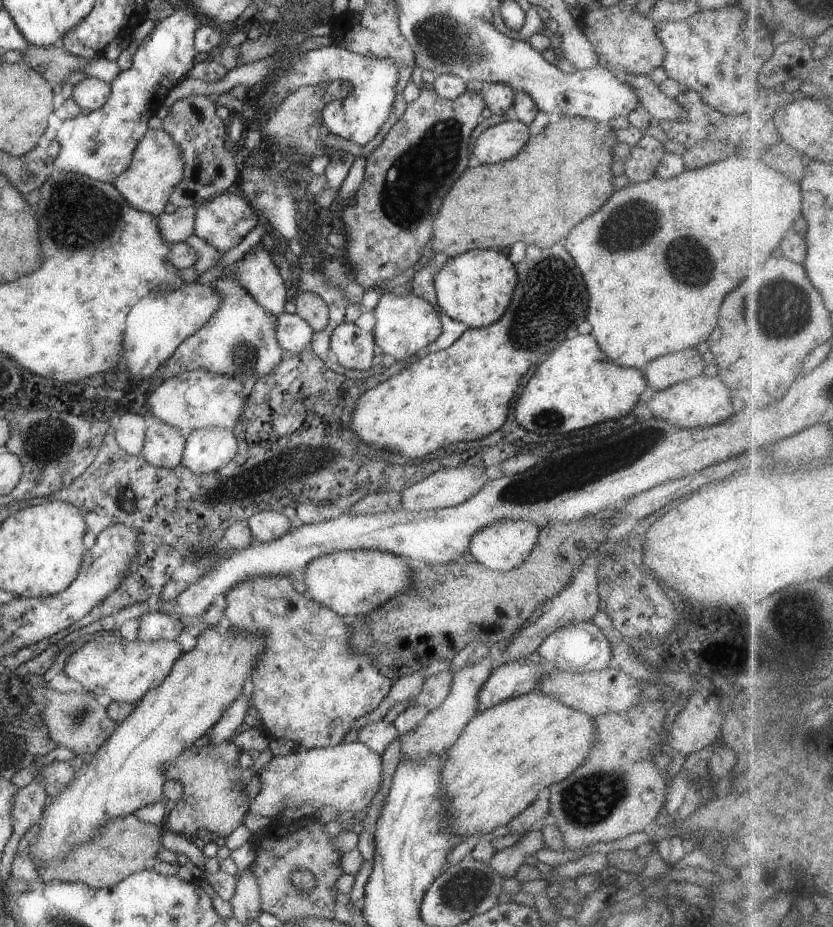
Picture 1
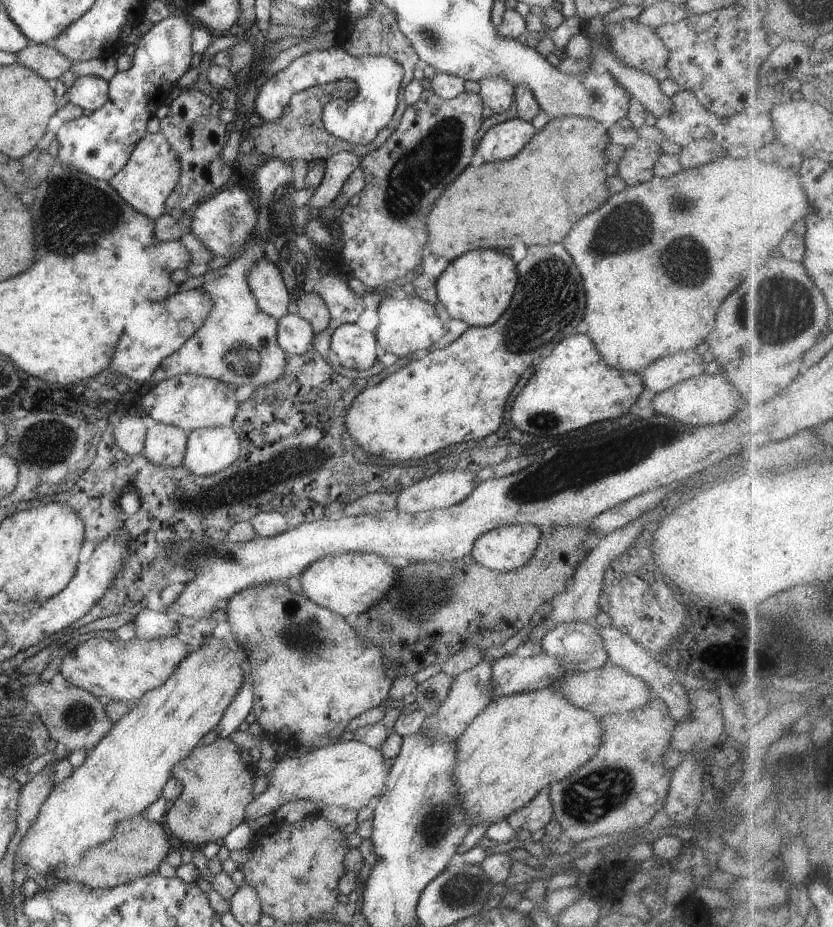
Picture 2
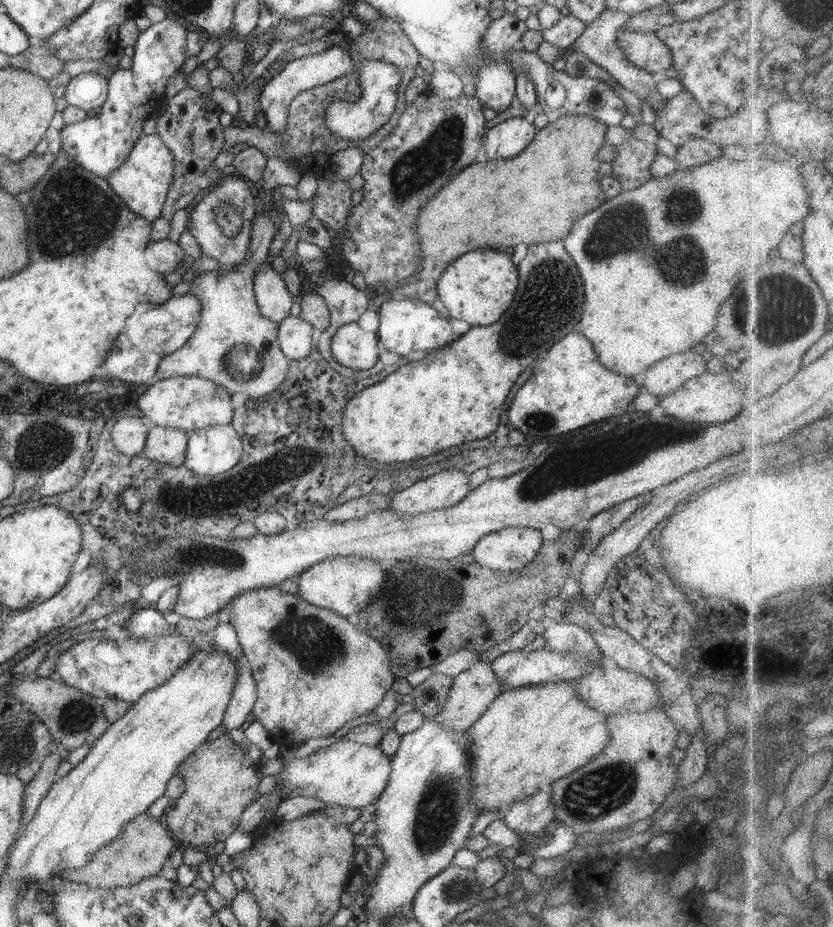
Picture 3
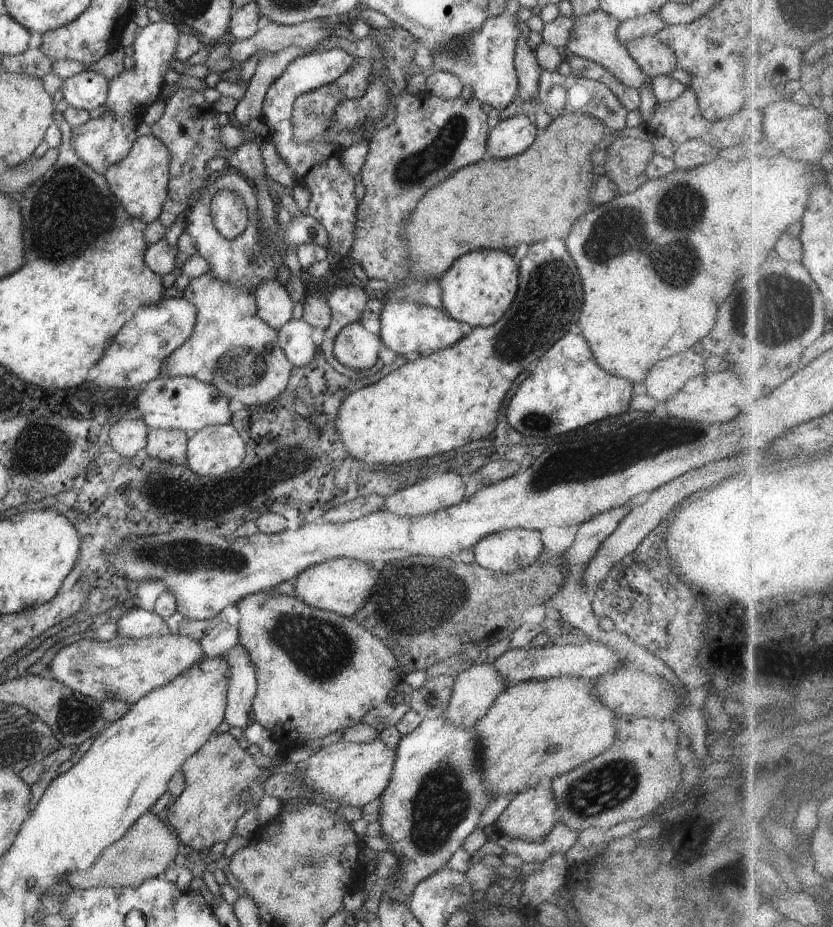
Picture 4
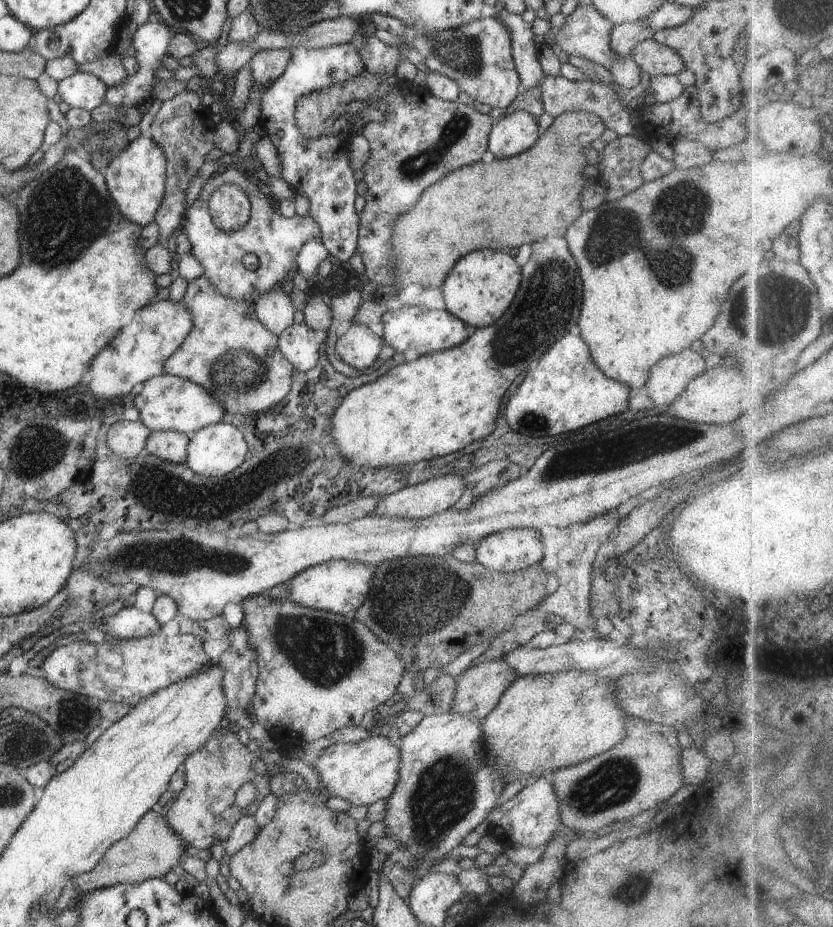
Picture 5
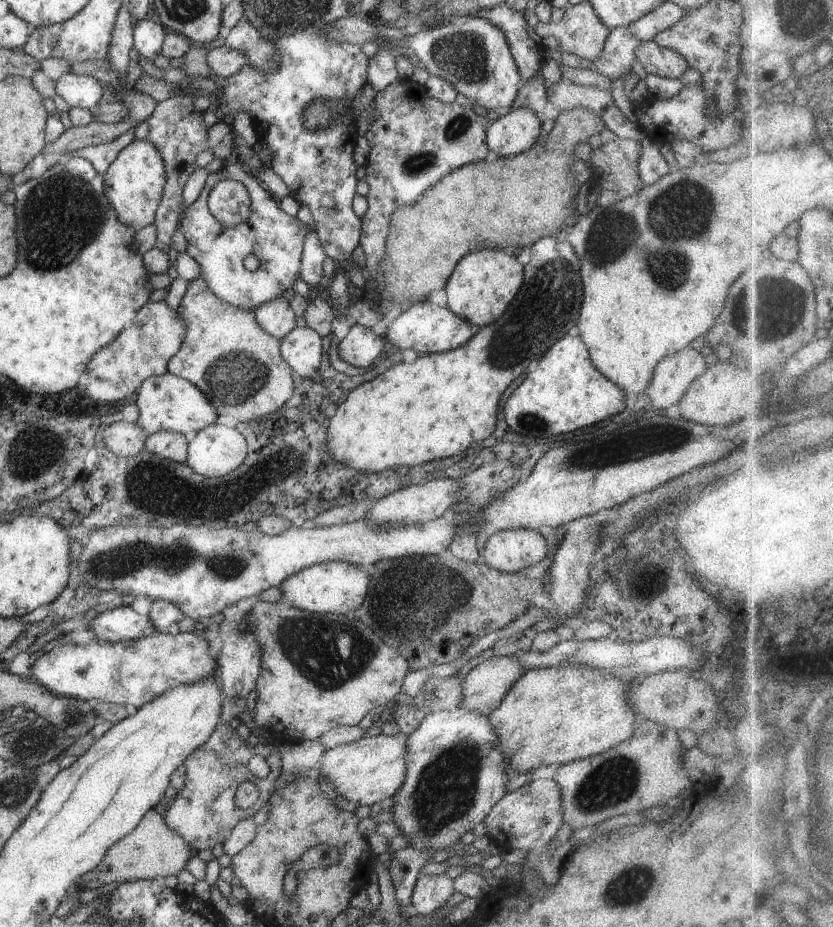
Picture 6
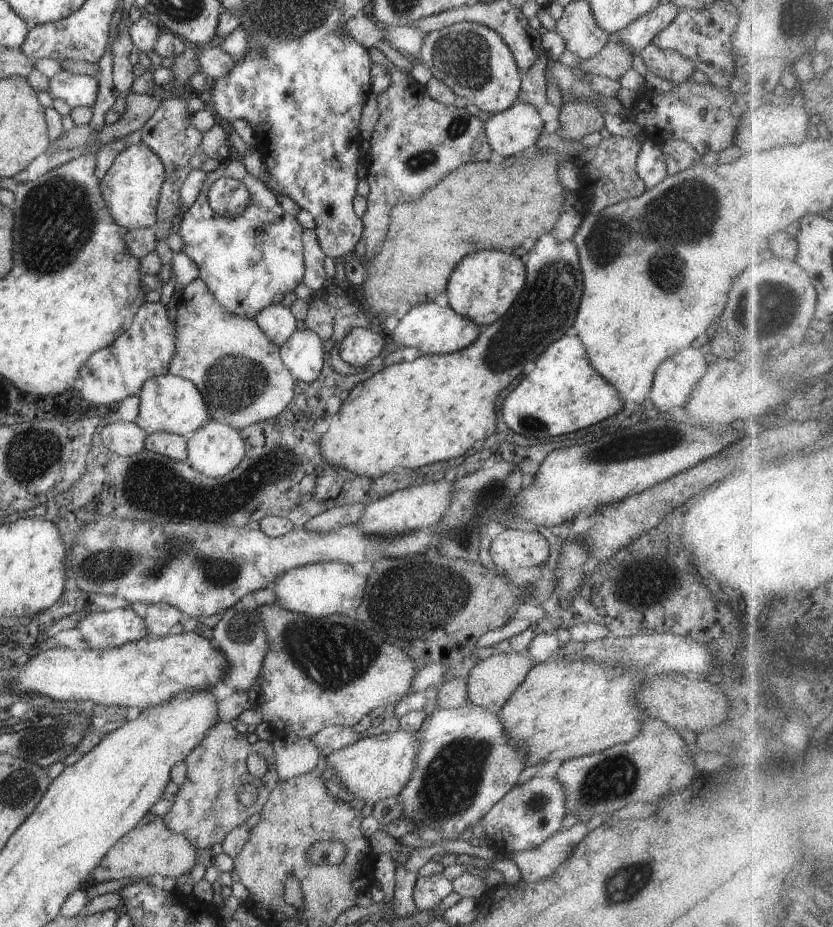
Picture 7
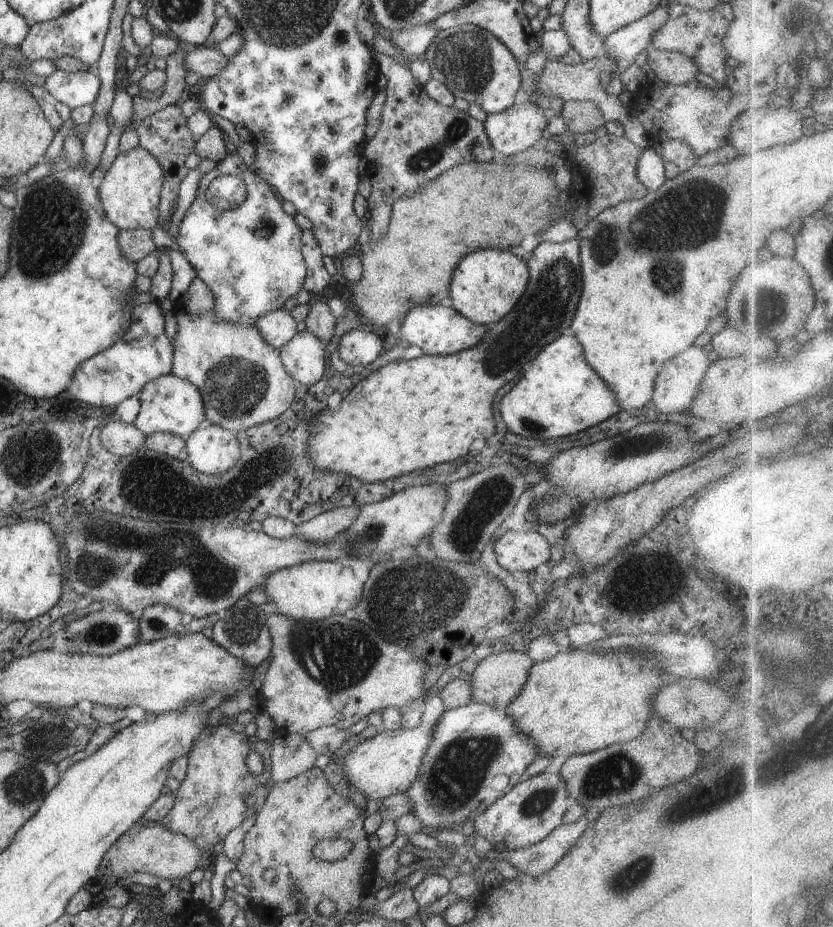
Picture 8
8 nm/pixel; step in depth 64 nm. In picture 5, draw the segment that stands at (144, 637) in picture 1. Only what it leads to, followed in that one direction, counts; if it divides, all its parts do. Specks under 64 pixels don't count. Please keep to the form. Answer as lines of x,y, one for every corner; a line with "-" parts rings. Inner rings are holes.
134,605
118,610
116,614
104,616
108,639
140,639
162,633
162,624
152,616
135,608

